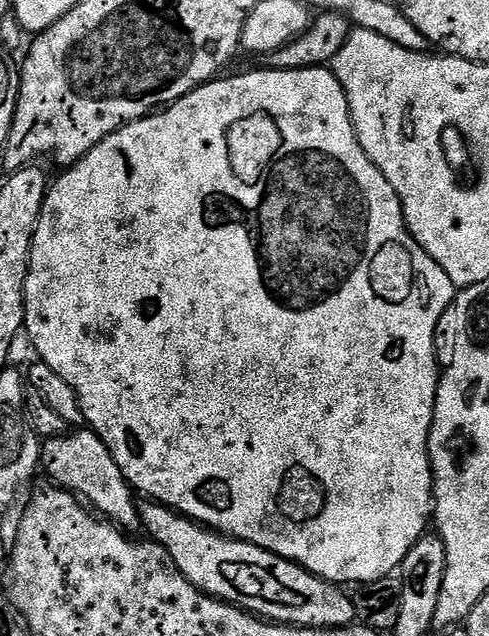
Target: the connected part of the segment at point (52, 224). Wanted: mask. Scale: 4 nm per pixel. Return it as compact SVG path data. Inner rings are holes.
M312 66L306 70L264 69L253 70L250 74L237 74L234 78L221 76L214 81L205 82L178 102L171 102L154 113L146 114L138 122L125 123L55 178L45 194L39 224L35 228L29 253L23 330L26 335L29 333L29 338L37 349L36 357L47 363L55 372L59 372L59 376L63 376L67 384L71 384L71 388L77 394L79 408L83 408L85 426L100 436L103 444L107 444L115 464L119 464L123 476L138 495L145 494L141 496L169 506L172 510L178 510L180 514L187 515L210 530L216 530L218 534L224 534L226 538L237 538L240 542L250 542L259 548L267 548L267 552L275 552L287 560L296 562L325 582L374 582L390 577L400 567L407 552L411 552L413 545L431 526L434 500L433 469L429 463L429 433L439 381L437 325L443 312L447 312L447 308L453 303L455 287L447 272L443 272L443 268L439 268L439 264L435 264L435 260L431 260L431 256L427 256L427 252L423 252L421 245L410 236L395 188L391 188L387 176L383 176L383 172L375 168L375 164L359 144L347 96L332 69L325 66Z

